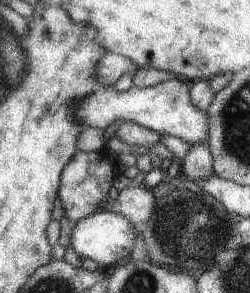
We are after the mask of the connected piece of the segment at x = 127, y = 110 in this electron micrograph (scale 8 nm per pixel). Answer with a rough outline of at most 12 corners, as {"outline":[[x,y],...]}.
{"outline":[[176,78],[124,91],[99,85],[72,104],[72,122],[116,121],[178,138],[208,139],[206,112]]}

